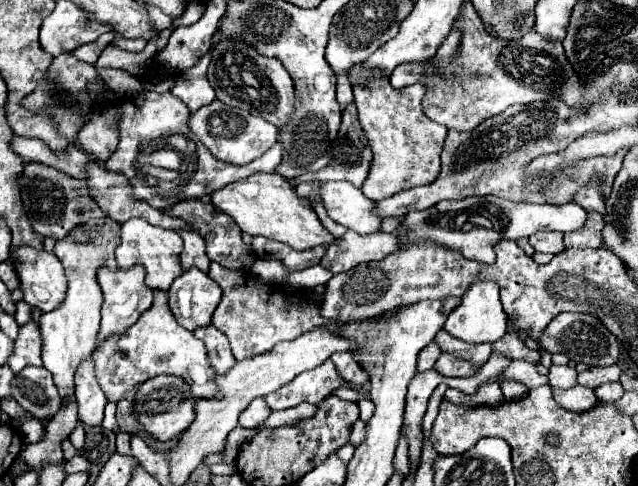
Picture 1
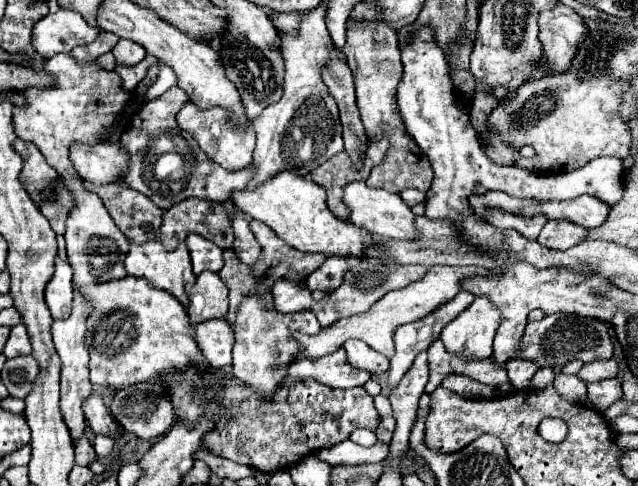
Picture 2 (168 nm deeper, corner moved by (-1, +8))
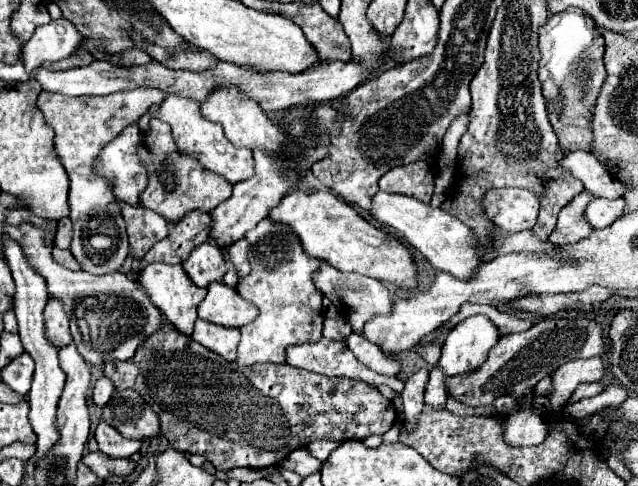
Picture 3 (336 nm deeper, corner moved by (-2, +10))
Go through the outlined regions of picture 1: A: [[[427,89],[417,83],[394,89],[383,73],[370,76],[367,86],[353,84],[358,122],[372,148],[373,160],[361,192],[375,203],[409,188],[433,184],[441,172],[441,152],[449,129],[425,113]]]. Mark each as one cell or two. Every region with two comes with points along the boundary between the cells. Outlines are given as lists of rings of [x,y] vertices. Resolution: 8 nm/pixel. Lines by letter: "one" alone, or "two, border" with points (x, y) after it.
A: one

